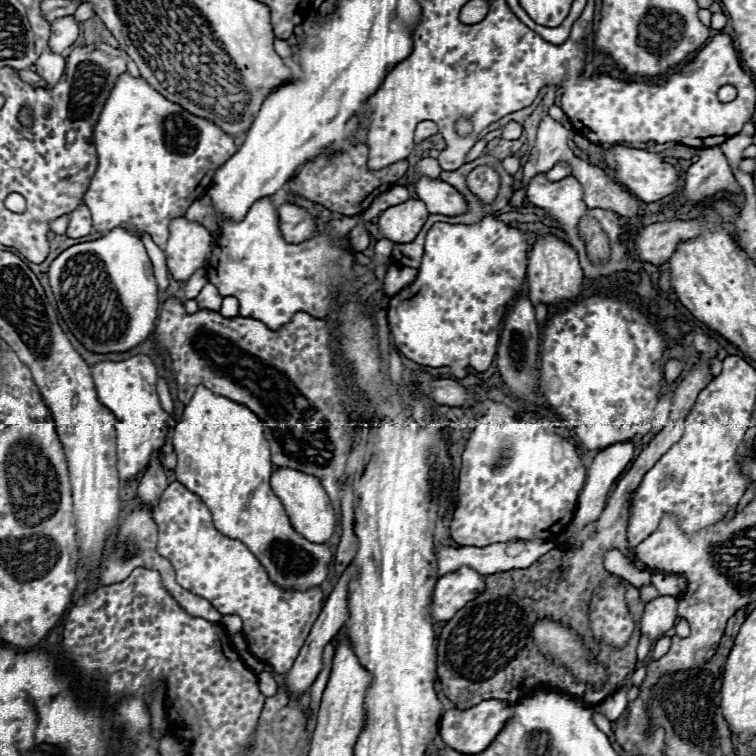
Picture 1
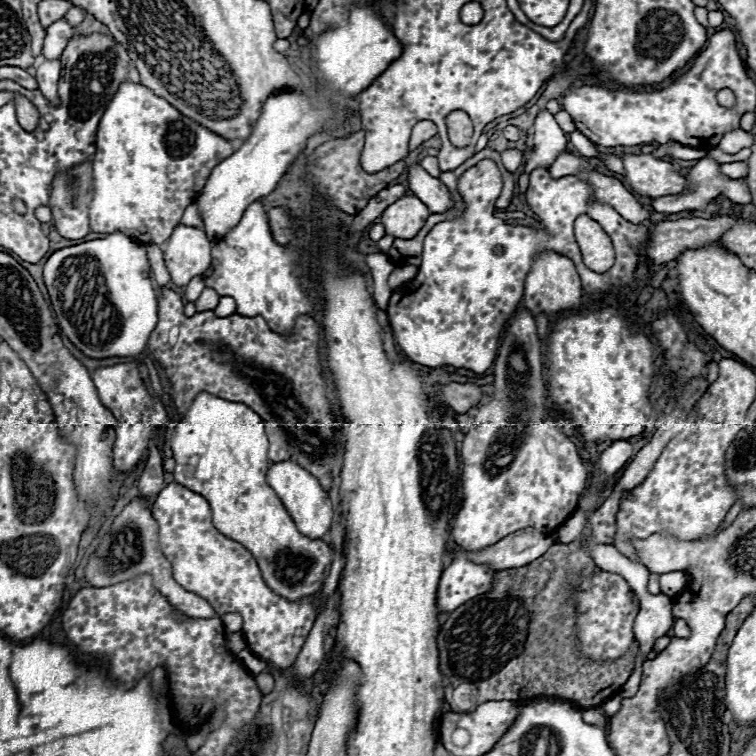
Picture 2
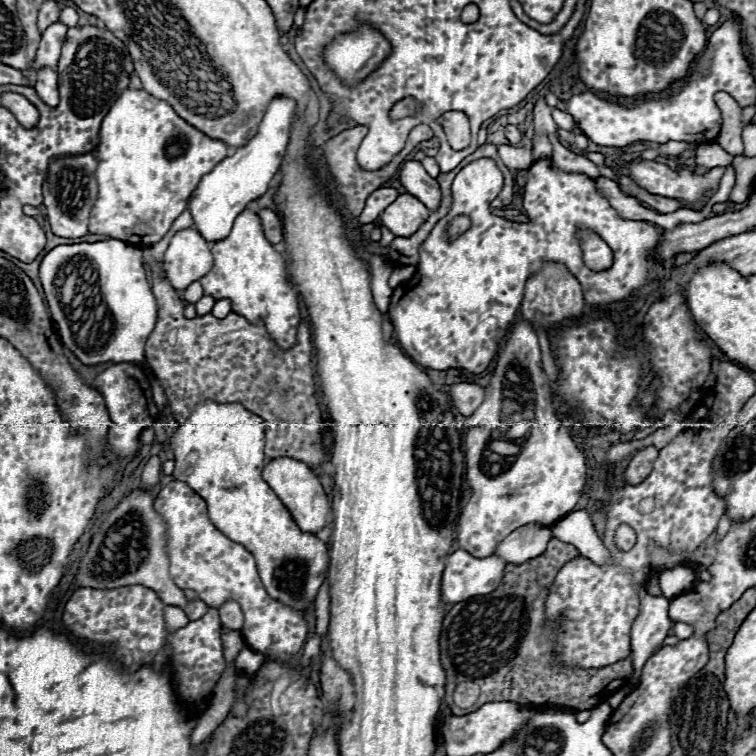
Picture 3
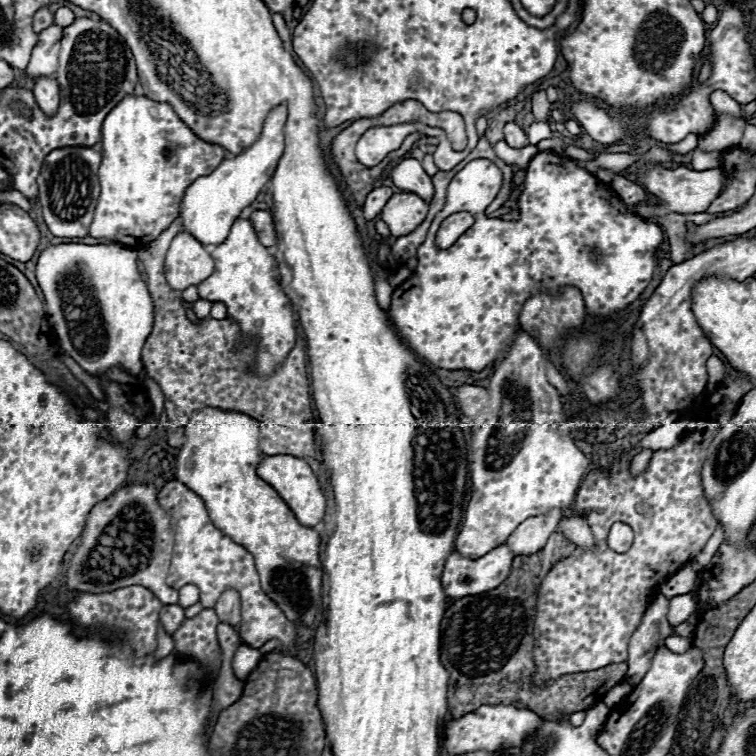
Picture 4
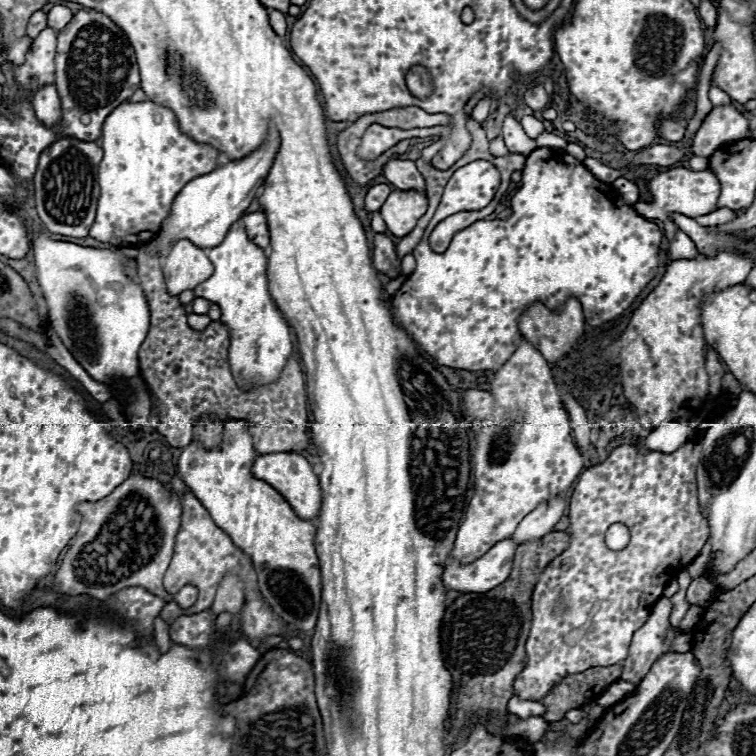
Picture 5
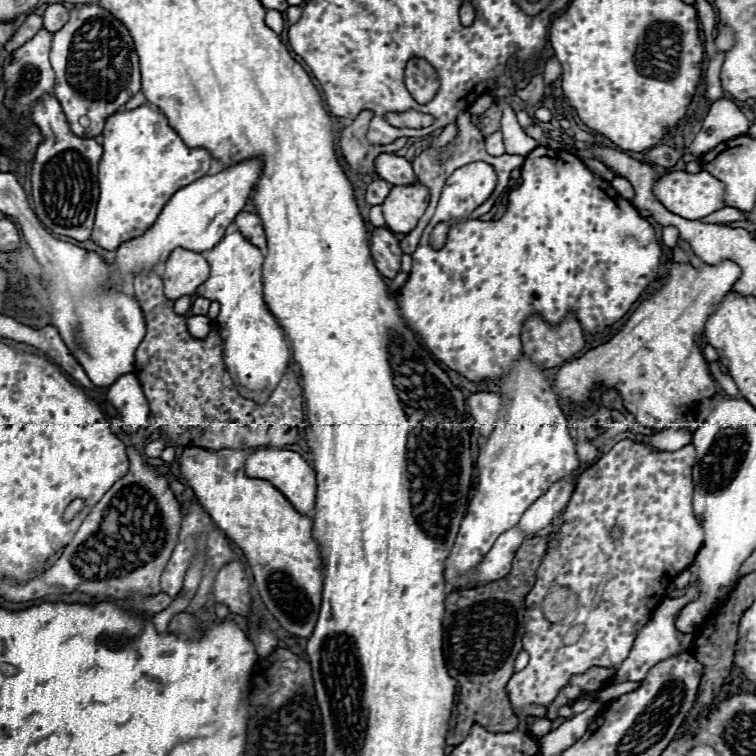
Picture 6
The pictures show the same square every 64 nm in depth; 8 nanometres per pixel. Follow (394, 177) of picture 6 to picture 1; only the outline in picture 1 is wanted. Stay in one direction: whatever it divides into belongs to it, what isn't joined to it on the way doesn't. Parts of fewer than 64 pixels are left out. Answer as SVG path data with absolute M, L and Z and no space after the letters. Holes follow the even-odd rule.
M420 176L414 184L418 198L428 206L430 214L446 214L456 216L466 212L466 202L462 194L458 194L450 184L442 180L432 180L428 176Z

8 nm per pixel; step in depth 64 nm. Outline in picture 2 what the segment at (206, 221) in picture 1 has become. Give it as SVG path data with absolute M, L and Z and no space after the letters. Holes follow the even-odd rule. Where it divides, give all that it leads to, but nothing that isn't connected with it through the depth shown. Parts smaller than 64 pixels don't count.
M190 204L190 206L184 210L184 216L182 216L180 224L202 228L202 220L200 220L200 216L198 216L198 208L196 208L196 204Z

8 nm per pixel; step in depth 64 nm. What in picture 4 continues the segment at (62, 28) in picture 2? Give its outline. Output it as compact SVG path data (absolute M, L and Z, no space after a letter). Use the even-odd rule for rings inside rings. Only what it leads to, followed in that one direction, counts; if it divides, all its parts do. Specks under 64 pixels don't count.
M50 26L38 34L38 44L34 46L30 62L24 70L28 78L36 80L42 76L54 76L56 74L60 38L62 38L60 26Z

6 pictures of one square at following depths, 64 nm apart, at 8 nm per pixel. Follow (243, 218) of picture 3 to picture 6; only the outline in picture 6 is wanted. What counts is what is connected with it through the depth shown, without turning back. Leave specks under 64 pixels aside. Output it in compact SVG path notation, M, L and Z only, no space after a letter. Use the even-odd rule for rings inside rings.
M240 232L224 236L210 252L210 276L196 290L198 296L216 300L220 314L216 318L222 336L222 358L236 384L254 392L272 392L286 374L290 348L278 322L272 318L262 296L262 260L264 256Z

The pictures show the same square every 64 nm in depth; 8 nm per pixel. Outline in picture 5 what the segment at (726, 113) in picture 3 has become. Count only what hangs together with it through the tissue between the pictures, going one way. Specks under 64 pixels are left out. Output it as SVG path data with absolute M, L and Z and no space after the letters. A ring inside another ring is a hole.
M710 84L710 92L708 92L708 96L710 96L710 100L712 100L714 106L732 104L732 102L730 102L730 96L728 96L724 90L720 90L716 84Z

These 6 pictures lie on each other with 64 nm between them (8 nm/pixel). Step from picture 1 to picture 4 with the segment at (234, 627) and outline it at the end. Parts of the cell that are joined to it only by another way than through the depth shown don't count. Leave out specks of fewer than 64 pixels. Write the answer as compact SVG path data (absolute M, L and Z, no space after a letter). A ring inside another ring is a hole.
M226 588L214 606L218 618L236 626L240 622L240 596L234 588Z

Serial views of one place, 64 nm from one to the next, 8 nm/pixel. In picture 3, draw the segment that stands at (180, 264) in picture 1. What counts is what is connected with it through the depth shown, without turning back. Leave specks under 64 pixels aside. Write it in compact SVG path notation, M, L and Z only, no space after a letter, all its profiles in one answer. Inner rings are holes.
M186 228L174 234L164 254L164 270L168 282L182 290L186 284L200 280L214 266L208 242L194 230Z

